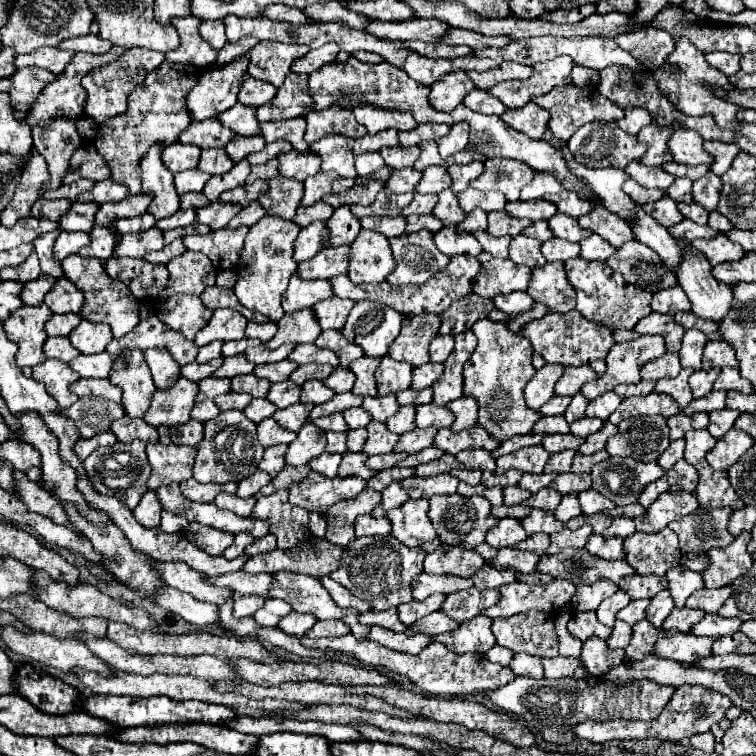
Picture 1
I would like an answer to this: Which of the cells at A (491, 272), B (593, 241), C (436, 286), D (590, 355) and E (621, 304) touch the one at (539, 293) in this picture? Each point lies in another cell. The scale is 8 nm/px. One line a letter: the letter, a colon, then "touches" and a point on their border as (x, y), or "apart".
A: touches (529, 279)
B: apart
C: apart
D: touches (563, 313)
E: touches (570, 284)

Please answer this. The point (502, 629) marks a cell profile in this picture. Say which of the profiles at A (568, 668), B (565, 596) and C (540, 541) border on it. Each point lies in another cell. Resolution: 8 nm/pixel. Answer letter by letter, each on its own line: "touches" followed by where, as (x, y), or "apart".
A: touches (550, 657)
B: touches (525, 611)
C: apart

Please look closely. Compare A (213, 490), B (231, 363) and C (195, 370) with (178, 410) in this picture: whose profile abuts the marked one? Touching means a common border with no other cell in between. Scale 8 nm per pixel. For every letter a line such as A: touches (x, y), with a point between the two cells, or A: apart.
A: apart
B: apart
C: touches (189, 379)

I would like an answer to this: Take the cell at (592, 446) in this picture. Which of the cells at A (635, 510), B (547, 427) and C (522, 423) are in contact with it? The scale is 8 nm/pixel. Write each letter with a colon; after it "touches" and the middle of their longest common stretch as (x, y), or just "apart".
A: apart
B: apart
C: apart

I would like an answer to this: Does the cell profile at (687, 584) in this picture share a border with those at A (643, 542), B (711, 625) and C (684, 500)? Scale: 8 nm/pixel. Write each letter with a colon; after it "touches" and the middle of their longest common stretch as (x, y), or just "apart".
A: touches (671, 568)
B: apart
C: apart

